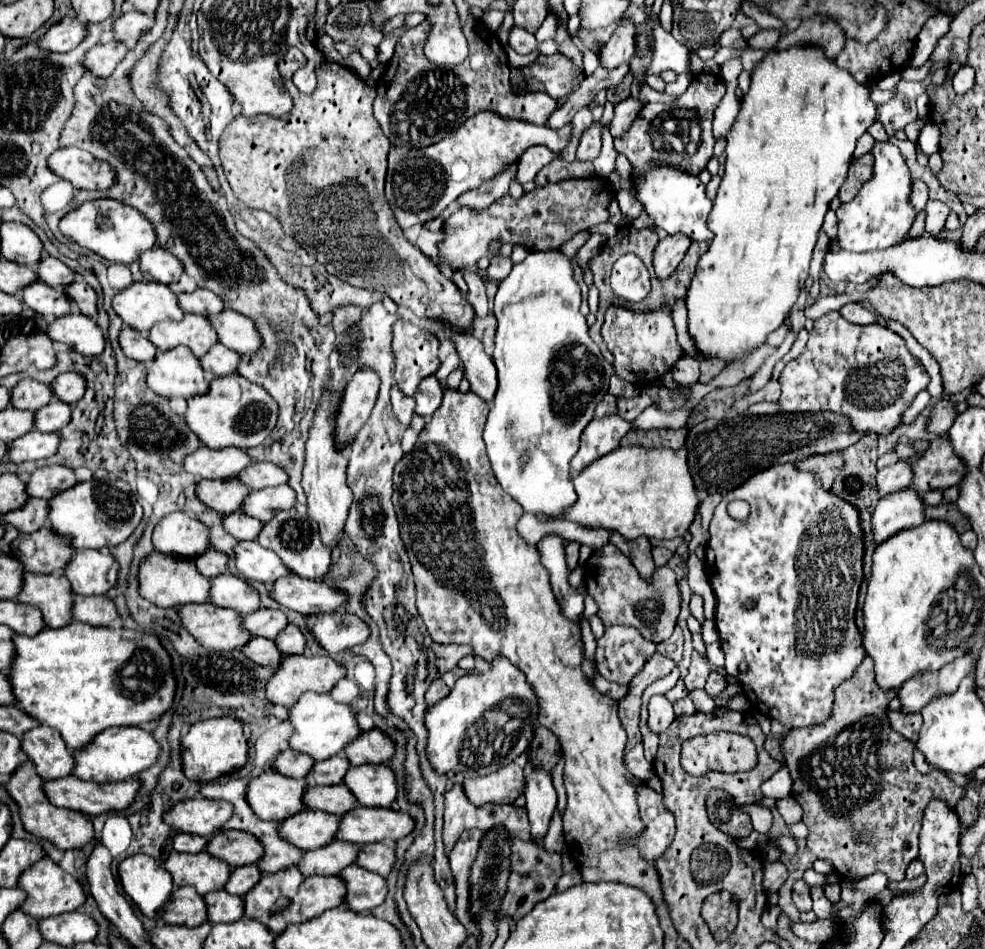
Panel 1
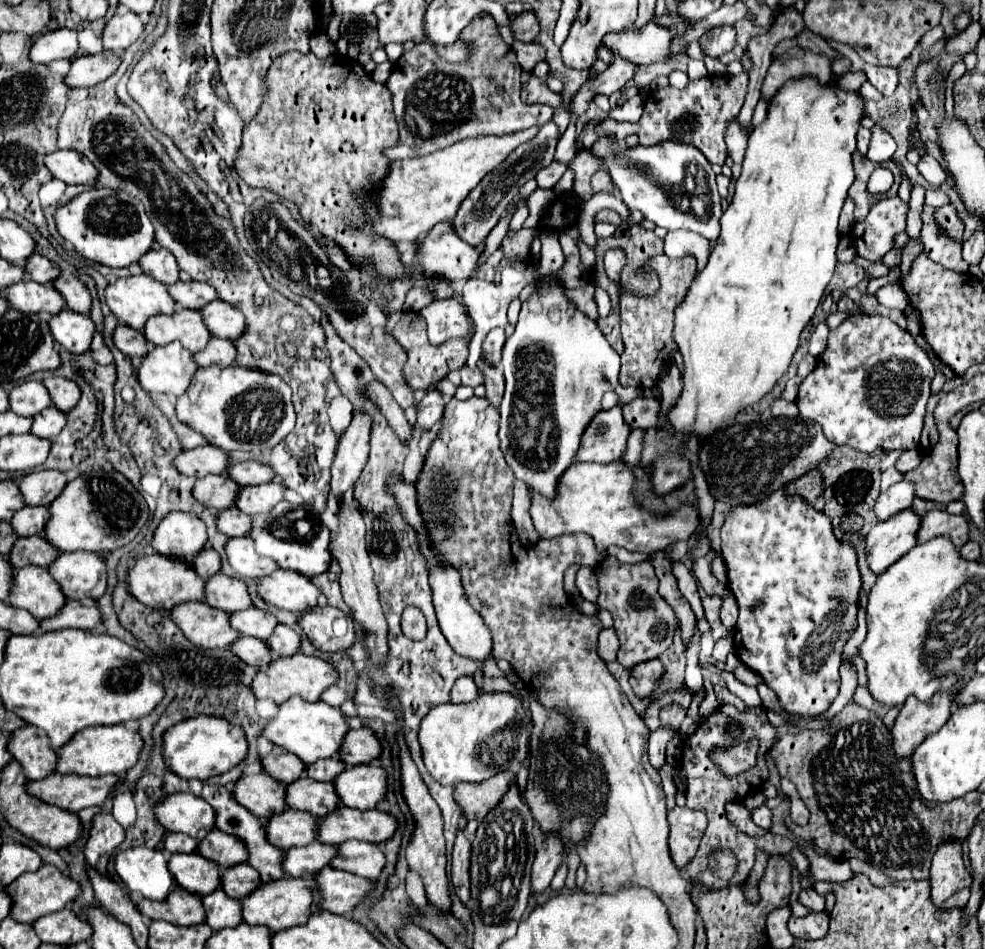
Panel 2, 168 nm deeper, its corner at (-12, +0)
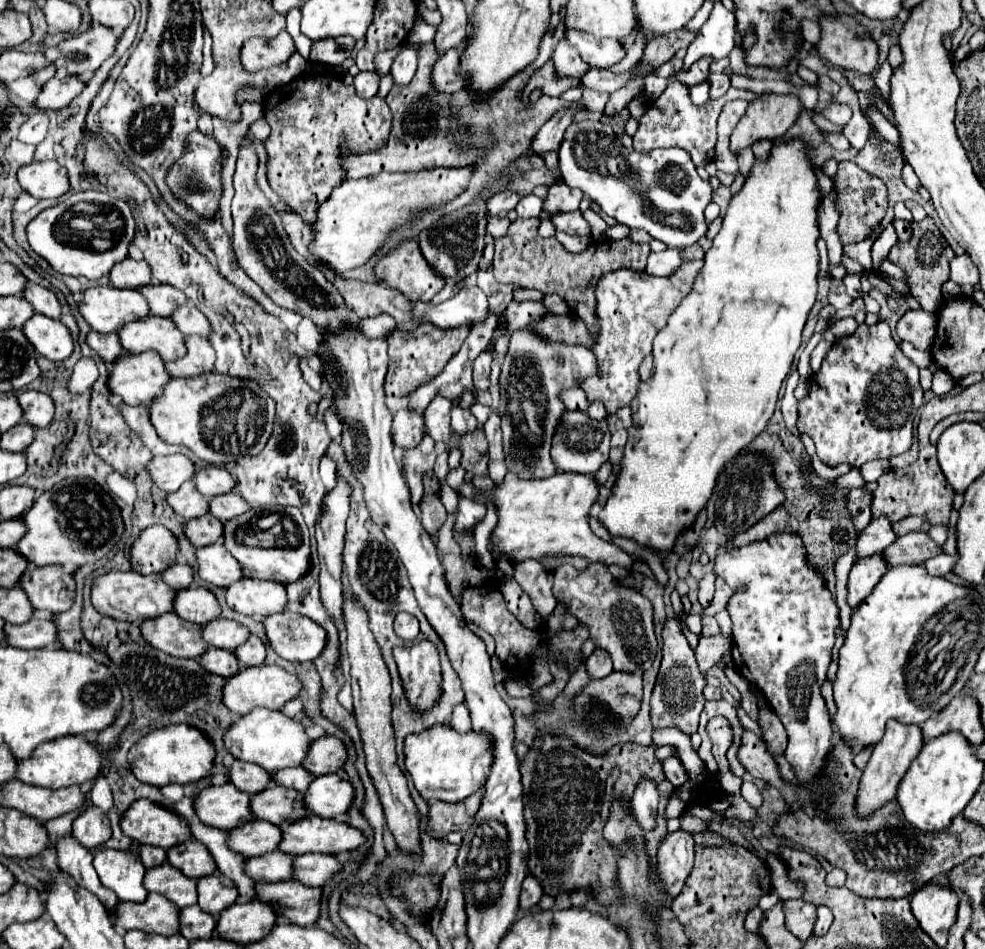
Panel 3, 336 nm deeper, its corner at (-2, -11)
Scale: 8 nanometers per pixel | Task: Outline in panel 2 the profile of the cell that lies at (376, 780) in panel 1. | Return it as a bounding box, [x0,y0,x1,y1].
[334,761,386,811]

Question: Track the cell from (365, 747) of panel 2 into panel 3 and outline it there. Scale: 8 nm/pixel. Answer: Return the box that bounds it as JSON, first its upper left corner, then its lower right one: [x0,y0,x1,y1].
[302,736,348,776]

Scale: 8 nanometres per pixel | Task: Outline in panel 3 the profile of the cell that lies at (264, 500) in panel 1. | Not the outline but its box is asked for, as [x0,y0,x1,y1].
[210,494,252,522]

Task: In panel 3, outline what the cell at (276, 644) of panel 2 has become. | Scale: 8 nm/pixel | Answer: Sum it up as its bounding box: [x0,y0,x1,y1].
[236,634,266,666]

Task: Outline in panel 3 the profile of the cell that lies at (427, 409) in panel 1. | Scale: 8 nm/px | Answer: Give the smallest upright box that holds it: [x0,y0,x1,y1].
[392,408,424,448]

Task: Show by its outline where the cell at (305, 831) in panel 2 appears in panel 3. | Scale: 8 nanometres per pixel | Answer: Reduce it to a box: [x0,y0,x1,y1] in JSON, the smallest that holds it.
[228,820,282,858]

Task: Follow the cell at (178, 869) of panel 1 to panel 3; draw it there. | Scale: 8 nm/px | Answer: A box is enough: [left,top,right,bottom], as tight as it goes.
[144,862,198,908]

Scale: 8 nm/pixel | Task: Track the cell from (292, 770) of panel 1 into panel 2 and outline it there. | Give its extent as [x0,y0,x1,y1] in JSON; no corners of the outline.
[262,747,304,783]

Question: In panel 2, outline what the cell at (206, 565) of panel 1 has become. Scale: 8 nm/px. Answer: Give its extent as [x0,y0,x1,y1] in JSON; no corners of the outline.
[192,547,220,579]

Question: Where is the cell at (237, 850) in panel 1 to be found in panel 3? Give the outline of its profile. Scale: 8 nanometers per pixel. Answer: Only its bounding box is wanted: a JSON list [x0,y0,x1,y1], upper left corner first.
[168,840,218,878]

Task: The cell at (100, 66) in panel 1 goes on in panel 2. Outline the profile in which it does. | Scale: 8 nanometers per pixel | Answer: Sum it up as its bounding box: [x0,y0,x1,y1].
[64,51,120,87]

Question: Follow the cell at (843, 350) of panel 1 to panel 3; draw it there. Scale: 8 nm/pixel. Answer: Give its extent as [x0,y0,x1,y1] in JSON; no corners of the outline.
[798,322,922,468]

